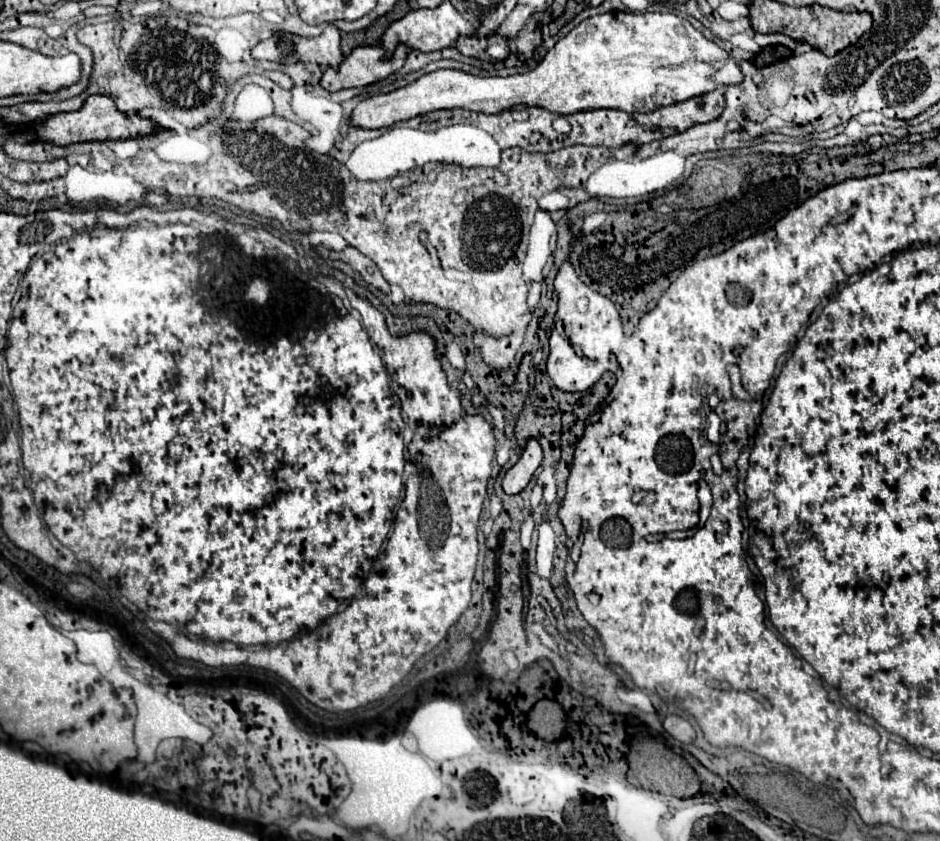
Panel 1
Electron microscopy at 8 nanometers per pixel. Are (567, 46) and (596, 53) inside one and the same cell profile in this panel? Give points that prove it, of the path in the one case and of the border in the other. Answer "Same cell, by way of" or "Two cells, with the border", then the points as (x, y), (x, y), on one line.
Same cell, by way of (581, 52)

